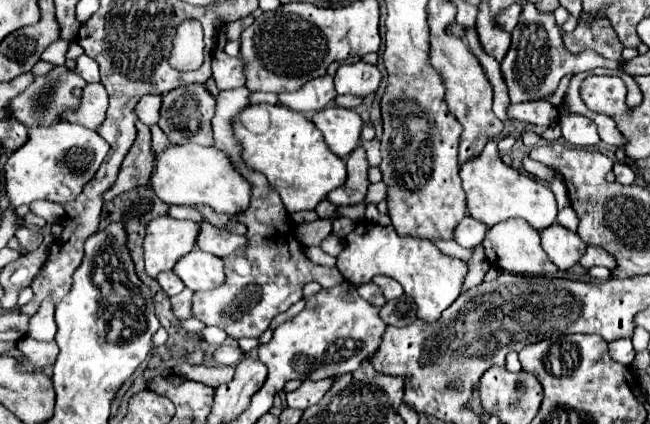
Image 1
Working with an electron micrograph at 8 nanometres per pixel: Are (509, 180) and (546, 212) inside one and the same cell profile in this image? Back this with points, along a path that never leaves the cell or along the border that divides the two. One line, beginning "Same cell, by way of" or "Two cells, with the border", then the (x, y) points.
Same cell, by way of (525, 203)

